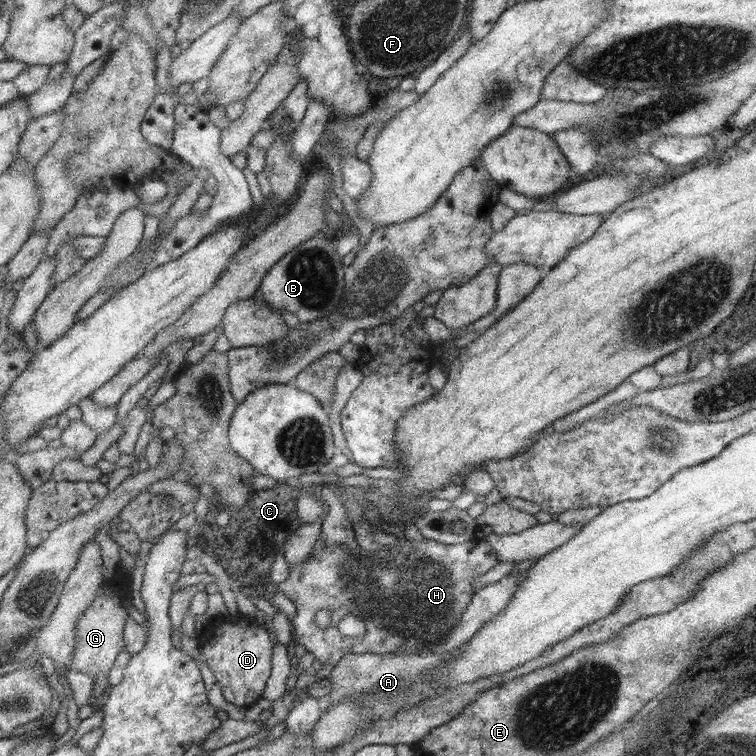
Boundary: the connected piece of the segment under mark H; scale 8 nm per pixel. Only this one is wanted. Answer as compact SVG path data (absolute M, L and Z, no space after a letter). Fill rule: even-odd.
M404 531L401 534L401 538L396 537L397 542L393 546L387 546L384 551L375 551L373 554L361 551L358 558L347 552L347 546L327 542L321 535L323 544L317 543L312 553L295 567L289 568L287 578L274 587L274 590L280 591L279 594L289 598L296 608L296 614L290 623L293 625L293 644L301 644L322 666L333 666L349 650L359 654L420 654L423 648L441 642L447 632L451 632L451 628L459 622L465 606L469 604L474 591L471 582L497 564L495 551L482 534L477 539L471 538L450 545L424 537L421 541L411 540L405 537ZM317 610L326 610L329 613L329 624L323 629L315 625L313 619ZM347 614L363 621L365 634L349 638L338 631L337 623Z

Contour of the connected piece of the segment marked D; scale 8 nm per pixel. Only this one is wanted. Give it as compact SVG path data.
M243 618L241 622L223 622L219 628L209 628L209 638L207 632L203 634L203 641L199 643L201 658L215 678L219 687L217 693L228 704L246 708L261 699L265 680L271 672L271 641L267 635L260 623L251 622L248 618Z

